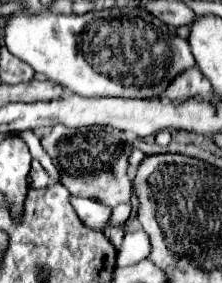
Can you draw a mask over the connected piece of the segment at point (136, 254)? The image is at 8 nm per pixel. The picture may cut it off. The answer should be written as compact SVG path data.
M133 229L127 231L127 235L123 237L123 245L119 249L119 259L117 265L119 267L127 267L127 265L135 265L143 259L147 259L151 253L151 243L145 235L143 229Z

